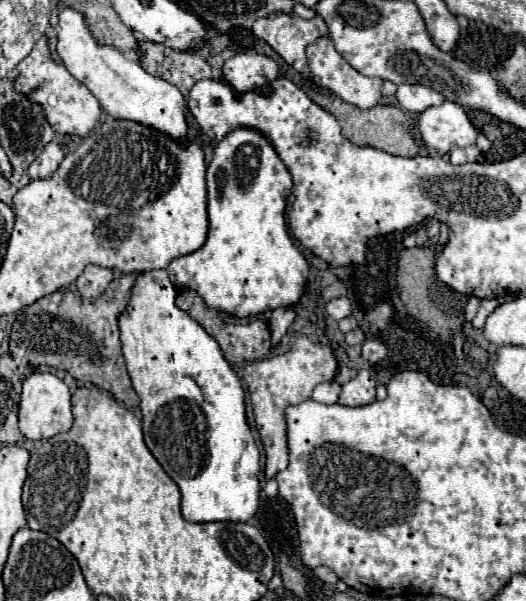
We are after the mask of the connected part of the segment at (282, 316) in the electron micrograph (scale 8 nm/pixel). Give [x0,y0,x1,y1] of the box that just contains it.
[270,308,294,346]

